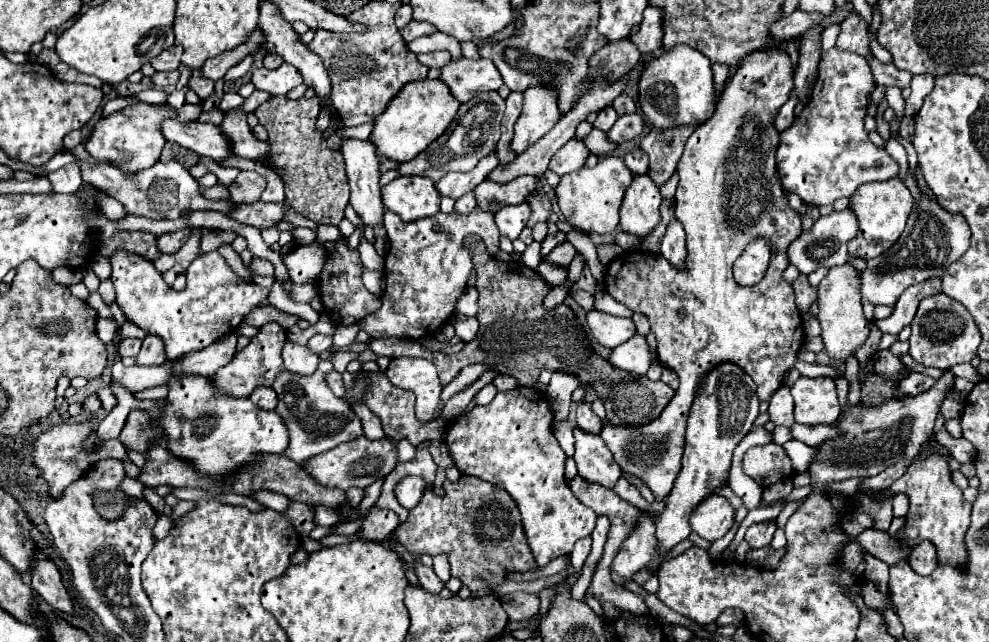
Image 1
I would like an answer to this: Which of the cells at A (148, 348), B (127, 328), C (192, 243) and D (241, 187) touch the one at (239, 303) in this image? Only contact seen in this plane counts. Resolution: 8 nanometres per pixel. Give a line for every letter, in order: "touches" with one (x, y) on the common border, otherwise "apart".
A: touches (163, 343)
B: touches (137, 326)
C: touches (190, 263)
D: apart

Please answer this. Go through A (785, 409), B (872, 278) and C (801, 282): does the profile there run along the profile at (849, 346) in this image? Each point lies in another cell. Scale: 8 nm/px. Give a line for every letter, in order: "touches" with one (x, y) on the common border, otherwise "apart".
A: apart
B: touches (860, 288)
C: touches (816, 294)

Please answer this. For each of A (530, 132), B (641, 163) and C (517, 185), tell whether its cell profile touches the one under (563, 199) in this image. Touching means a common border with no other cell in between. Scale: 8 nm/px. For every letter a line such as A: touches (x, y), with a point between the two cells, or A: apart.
A: apart
B: touches (626, 167)
C: apart

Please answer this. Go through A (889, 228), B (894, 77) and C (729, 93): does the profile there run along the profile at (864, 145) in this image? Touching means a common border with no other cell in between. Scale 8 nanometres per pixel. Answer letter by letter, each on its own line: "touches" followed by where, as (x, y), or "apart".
A: touches (873, 181)
B: touches (870, 70)
C: touches (775, 166)

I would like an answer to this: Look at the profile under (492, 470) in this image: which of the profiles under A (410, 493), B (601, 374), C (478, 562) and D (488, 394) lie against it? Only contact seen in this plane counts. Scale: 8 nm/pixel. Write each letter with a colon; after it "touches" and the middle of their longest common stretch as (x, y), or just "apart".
A: apart
B: touches (527, 386)
C: touches (517, 507)
D: touches (490, 401)

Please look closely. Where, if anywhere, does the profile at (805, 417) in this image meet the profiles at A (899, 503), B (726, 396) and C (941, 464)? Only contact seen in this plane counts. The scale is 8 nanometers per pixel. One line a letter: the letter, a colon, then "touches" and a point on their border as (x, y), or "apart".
A: apart
B: apart
C: apart

